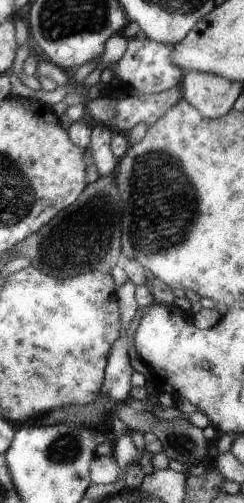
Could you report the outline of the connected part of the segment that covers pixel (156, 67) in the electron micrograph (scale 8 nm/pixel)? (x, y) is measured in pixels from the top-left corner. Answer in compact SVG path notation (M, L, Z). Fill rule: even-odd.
M137 36L130 38L126 54L117 62L114 75L126 87L132 87L132 89L148 95L158 94L174 87L179 87L182 77L187 72L172 63L170 55L174 47L174 44L154 42L150 39L140 40Z

